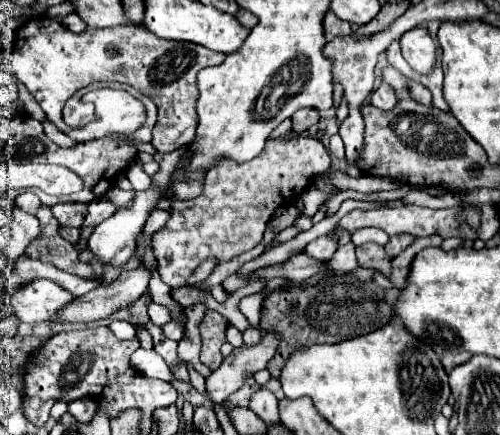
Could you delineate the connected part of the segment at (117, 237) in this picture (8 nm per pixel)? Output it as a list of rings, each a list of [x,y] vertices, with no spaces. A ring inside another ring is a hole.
[[[149,189],[149,191],[145,191],[145,193],[137,193],[137,197],[135,197],[135,201],[133,201],[131,207],[127,207],[127,209],[121,207],[113,217],[105,219],[103,223],[99,223],[99,225],[95,227],[93,235],[89,237],[89,249],[91,249],[103,263],[107,263],[107,265],[113,265],[113,267],[125,265],[127,259],[135,253],[137,237],[141,235],[141,229],[143,229],[145,221],[149,219],[151,211],[157,207],[157,203],[159,203],[163,197],[169,199],[167,189],[163,189],[161,193],[157,193],[155,189]],[[143,197],[149,197],[149,203],[147,203]]]

